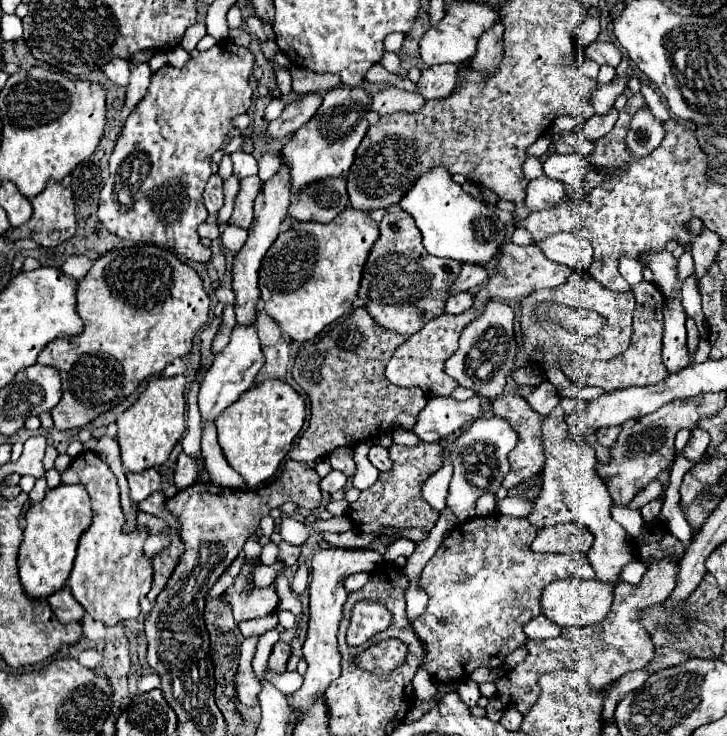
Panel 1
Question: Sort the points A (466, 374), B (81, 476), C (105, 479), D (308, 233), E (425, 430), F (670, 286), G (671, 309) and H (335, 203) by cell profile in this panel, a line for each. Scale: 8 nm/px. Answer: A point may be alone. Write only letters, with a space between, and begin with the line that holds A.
A
B C
D
E
F
G
H

